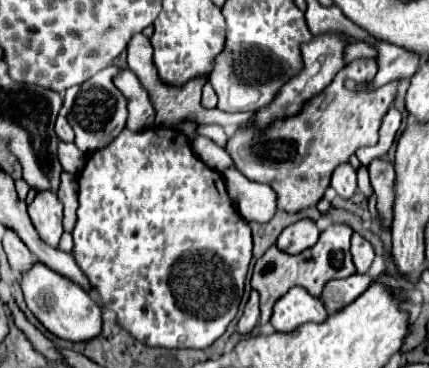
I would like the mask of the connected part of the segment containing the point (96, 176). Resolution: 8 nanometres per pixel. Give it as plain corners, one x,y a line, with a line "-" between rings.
155,126
149,130
133,132
129,128
121,130
121,134
105,148
95,150
87,156
87,162
83,170
77,174
79,182
79,208
77,208
77,224
73,228
73,258
81,272
89,278
89,284
93,288
93,294
97,296
103,310
113,310
117,314
117,326
127,330
135,340
147,346
163,346
163,348
207,348
211,346
229,326
229,322
235,318
241,296
243,296
243,284
247,276
247,268
251,262
251,228
249,222
237,214
237,208
233,206
223,176
203,164
195,154
191,152
191,144
187,136
181,132
175,132
173,128

